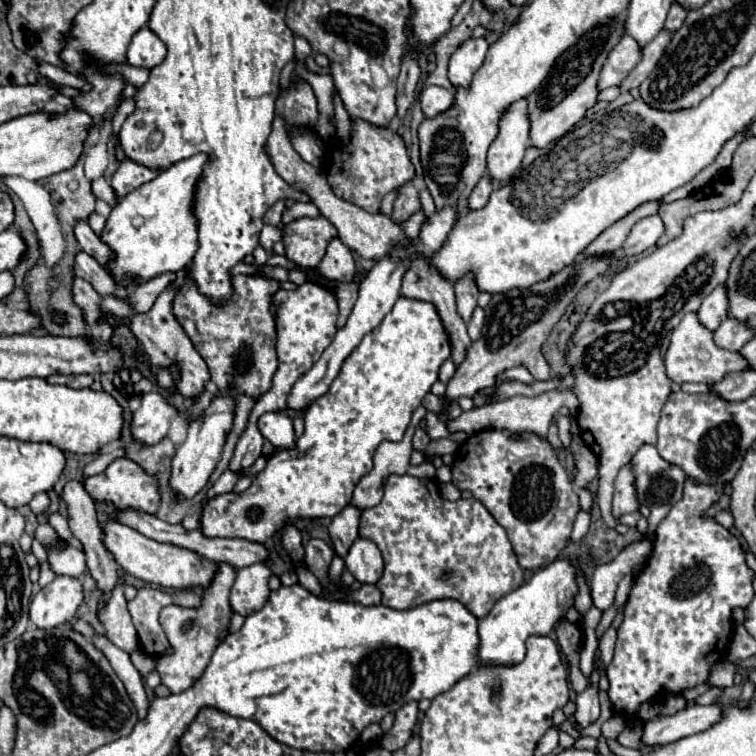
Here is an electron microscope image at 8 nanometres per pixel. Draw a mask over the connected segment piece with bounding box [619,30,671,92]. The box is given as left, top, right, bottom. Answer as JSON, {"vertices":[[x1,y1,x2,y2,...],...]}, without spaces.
{"vertices":[[661,30,661,32,655,36,655,40,649,42,649,44,643,48,643,56,641,56,639,64,637,64,637,66,625,76,625,80,619,84,621,92,629,92,631,88,639,88,639,84,653,72,653,68,655,68,655,64,659,62,663,50,667,48,669,40,671,40,671,32]]}

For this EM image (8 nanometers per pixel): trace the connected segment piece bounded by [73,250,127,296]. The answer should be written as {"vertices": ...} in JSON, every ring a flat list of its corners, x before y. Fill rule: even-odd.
{"vertices":[[79,252,75,256,75,264,73,264,75,276,85,278,99,294,113,294,113,296,127,296,127,290,123,286,117,286,115,280,103,270,103,266,97,264,97,260,93,260,87,252]]}

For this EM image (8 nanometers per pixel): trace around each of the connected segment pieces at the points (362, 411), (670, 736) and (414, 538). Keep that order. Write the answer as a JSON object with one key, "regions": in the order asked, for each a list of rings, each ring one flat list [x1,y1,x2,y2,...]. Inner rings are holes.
{"regions":[[[401,296,393,310,383,318,383,322,365,334,363,342,345,360,329,392,315,400,313,406,305,412,305,432,301,438,297,438,295,446,279,450,275,456,271,456,265,470,255,476,247,492,221,494,209,500,201,516,203,534,209,538,245,538,263,544,285,524,291,524,297,518,311,520,337,516,349,504,353,488,361,476,373,468,373,454,377,446,383,440,399,442,403,438,413,412,421,406,421,400,437,380,439,366,447,358,451,358,451,344,433,304]],[[689,706,673,716,655,716,645,722,641,744,661,746,697,734,721,720,721,706]],[[409,474,389,476,383,500,361,512,359,536,375,542,383,554,385,572,377,582,377,588,383,592,383,604,389,608,403,610,451,598,467,606,473,616,483,618,501,596,523,584,523,568,517,562,505,528,501,528,489,510,475,498,459,498,455,502,445,500,439,494,435,480,421,480]]]}

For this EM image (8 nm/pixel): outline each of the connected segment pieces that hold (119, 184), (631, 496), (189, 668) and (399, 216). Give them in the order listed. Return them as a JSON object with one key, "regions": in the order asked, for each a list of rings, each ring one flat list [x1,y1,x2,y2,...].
{"regions":[[[123,160,121,166,117,168,117,172,111,176,111,188,115,190,117,200,121,200,123,196,127,196,129,192,133,192,141,184,151,182,157,174,159,174,157,170,145,168,141,164,131,162,131,160]],[[623,466,617,480,615,480,615,494,613,494,613,516,619,520,623,514,635,512,639,508,637,492,633,486,633,472,629,466]],[[227,562,217,564,217,572,209,586,203,588,201,596,201,606,197,608,183,608,183,606,167,606,161,610,161,626,169,638,169,644,173,648,171,654,163,656,157,662,157,672,161,676,161,682,171,690,171,694,185,692,185,688,191,688,205,672,211,654,215,648,227,638,229,634,229,620,233,616,231,604,229,604,229,592,235,582,235,568]],[[407,182,405,186,399,188,399,198,395,200,395,206,393,206,393,212,391,212,391,220,395,224,401,224,401,222,405,222,409,216,413,216,419,210,421,210,419,192,415,190,413,182]]]}

